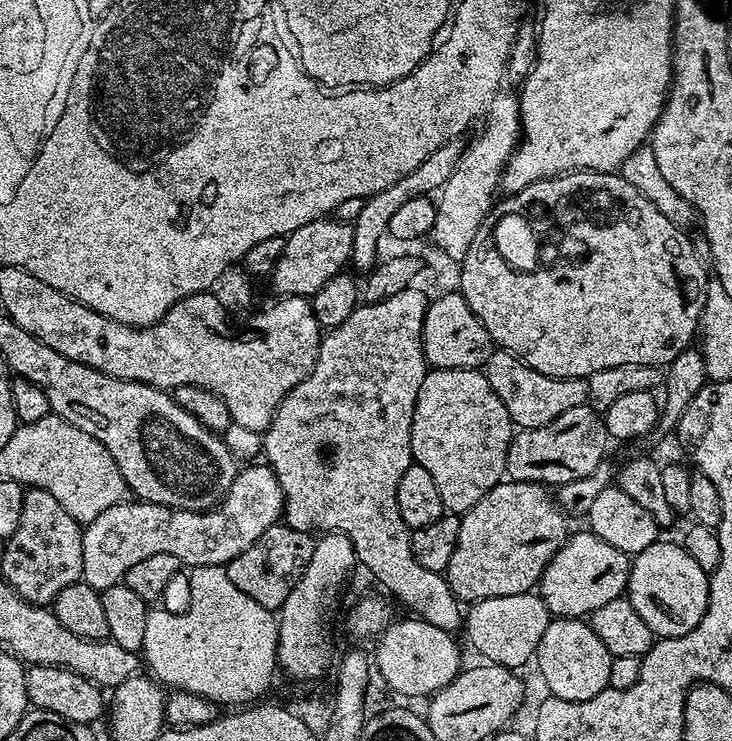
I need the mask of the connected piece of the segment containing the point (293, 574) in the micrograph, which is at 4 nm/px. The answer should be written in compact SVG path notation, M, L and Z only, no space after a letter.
M286 522L270 526L270 530L266 530L266 534L258 538L258 542L254 542L254 546L246 546L242 554L238 554L226 565L229 585L254 598L254 602L258 602L263 608L279 610L306 570L315 544L316 540L311 531L303 532L292 528Z

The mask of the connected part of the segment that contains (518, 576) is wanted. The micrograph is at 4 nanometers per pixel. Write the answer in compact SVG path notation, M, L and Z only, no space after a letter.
M508 480L495 484L470 511L460 516L458 546L454 546L446 573L450 590L457 600L477 602L506 595L522 595L531 593L539 585L550 558L554 558L556 551L570 535L570 529L564 525L565 517L554 505L553 497L550 492L548 496L548 492L549 489L543 484Z

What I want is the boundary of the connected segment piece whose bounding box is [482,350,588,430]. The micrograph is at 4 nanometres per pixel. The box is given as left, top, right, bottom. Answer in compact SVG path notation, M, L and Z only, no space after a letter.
M493 351L482 371L488 377L490 386L494 386L494 394L502 398L502 406L506 406L513 425L520 430L546 426L566 414L566 410L574 410L574 406L588 403L587 379L559 380L547 376L524 363L513 352Z

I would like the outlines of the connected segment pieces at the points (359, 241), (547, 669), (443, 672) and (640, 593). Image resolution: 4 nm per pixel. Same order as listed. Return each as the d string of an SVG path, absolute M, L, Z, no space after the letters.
M457 138L446 142L442 146L438 146L438 150L434 150L434 154L430 154L430 158L426 158L426 162L422 162L422 166L418 166L418 170L406 174L406 178L398 178L398 182L386 186L386 190L367 197L365 205L359 211L358 218L352 224L354 244L352 246L350 264L353 269L356 267L358 271L364 274L376 267L380 256L378 255L380 252L380 239L385 239L392 215L404 203L410 202L410 198L432 196L439 193L444 183L454 173L455 167L458 166L458 162L463 156L465 145L463 139Z
M552 618L538 642L534 664L540 667L540 676L551 695L570 702L582 702L608 687L612 657L587 619Z
M408 618L412 620L393 619L392 623L380 633L376 644L376 656L374 652L374 668L380 671L380 676L396 692L404 696L431 697L433 692L442 690L453 678L462 671L460 664L460 648L456 645L457 637L453 633L442 630L438 626L430 626L422 618Z
M657 539L656 543L646 546L646 550L631 557L626 589L627 600L660 638L681 636L694 630L694 626L702 622L708 605L709 573L704 572L679 543L671 544L664 539Z

